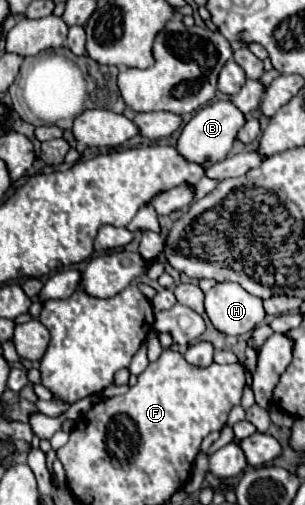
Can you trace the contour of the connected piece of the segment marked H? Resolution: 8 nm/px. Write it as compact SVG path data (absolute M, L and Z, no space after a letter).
M216 283L204 299L212 325L224 335L244 335L258 327L266 313L262 299L238 283Z

